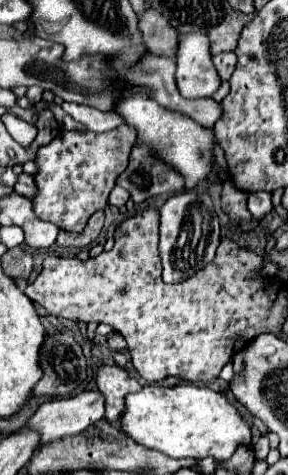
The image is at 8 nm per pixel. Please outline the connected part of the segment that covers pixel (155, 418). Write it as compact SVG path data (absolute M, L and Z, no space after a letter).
M145 386L135 394L125 396L125 410L119 416L119 426L135 442L159 450L171 458L231 458L239 444L249 444L249 424L237 414L235 406L219 392L209 388L185 386Z

